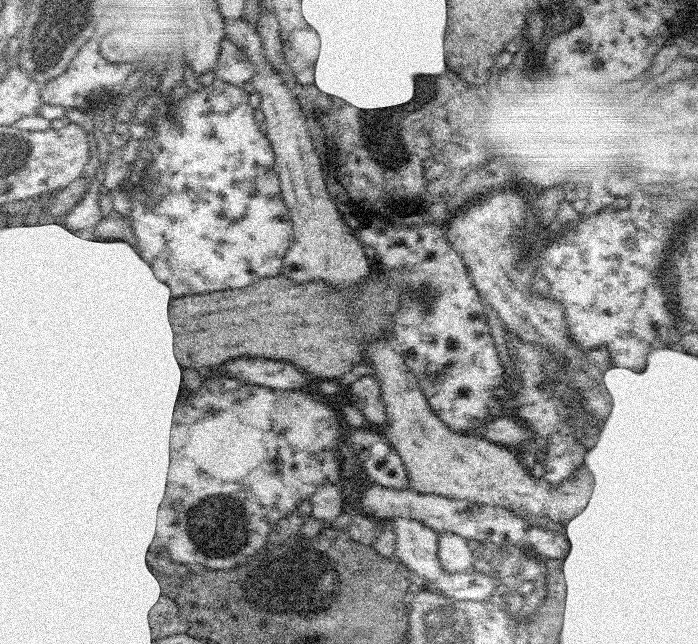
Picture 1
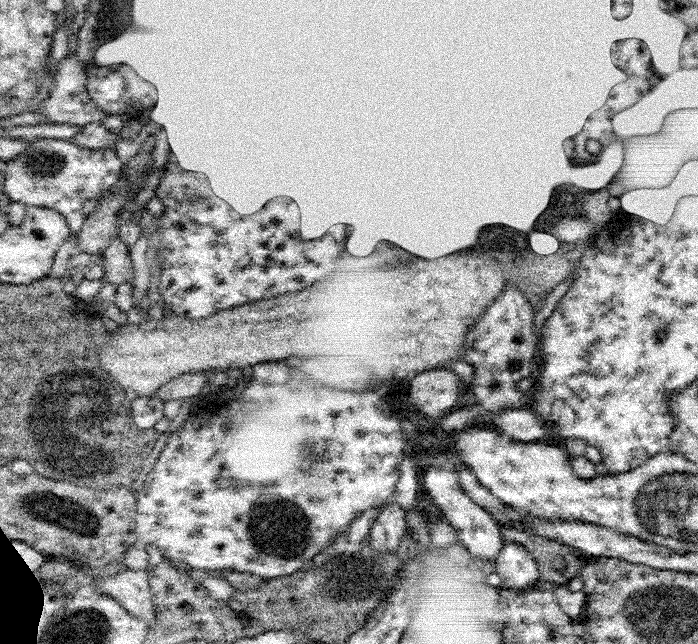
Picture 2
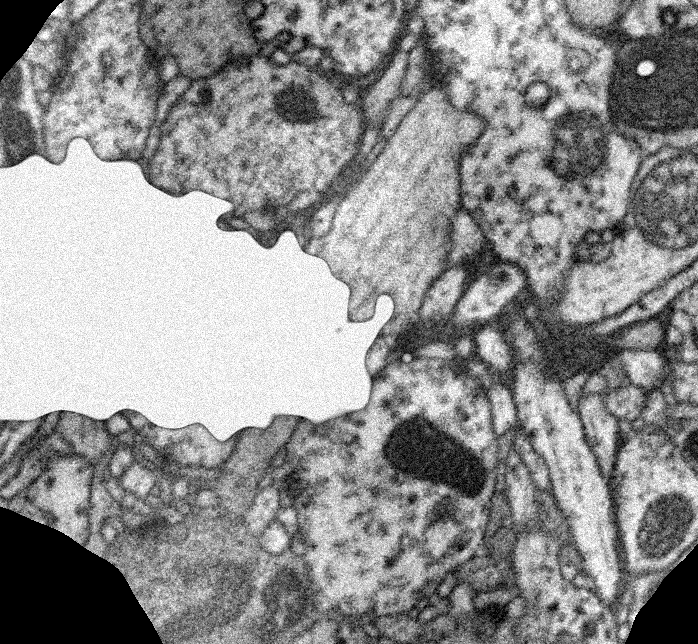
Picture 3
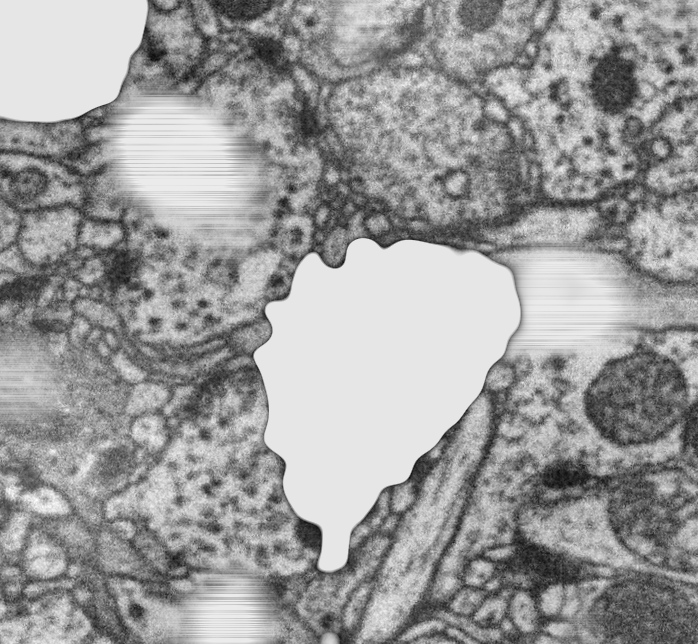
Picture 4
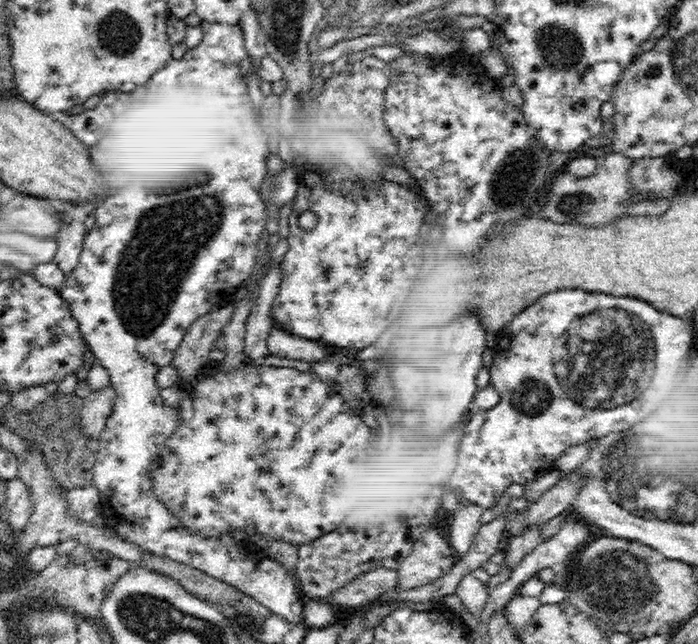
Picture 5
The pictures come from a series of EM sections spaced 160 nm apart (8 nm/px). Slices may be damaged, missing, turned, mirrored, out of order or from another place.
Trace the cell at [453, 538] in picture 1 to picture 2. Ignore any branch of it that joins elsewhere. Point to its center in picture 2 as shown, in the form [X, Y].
[518, 569]

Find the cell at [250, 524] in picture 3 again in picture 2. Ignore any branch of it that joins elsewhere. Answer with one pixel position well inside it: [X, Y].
[187, 386]

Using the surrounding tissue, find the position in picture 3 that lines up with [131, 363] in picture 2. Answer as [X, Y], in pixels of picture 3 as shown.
[221, 522]

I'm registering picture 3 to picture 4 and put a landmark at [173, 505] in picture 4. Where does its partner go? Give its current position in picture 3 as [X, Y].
[356, 567]

